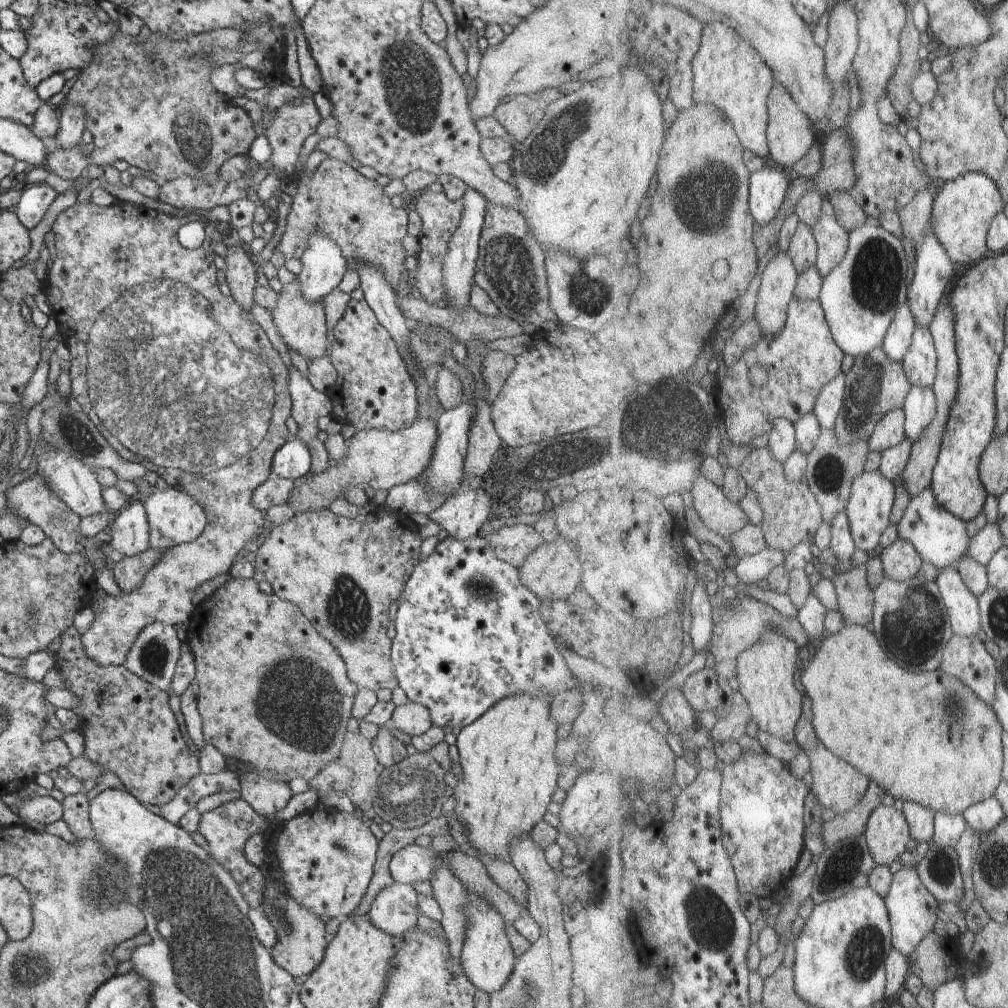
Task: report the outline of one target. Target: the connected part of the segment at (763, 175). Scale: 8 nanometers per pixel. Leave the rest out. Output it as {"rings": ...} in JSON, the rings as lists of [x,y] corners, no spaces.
{"rings":[[[763,167],[752,175],[752,210],[759,227],[769,225],[780,214],[791,190],[788,169]]]}

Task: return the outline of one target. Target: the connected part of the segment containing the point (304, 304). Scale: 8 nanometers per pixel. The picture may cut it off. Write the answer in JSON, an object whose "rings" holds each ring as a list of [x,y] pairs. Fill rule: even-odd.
{"rings":[[[299,280],[284,285],[278,295],[276,308],[272,312],[273,322],[280,333],[282,340],[289,350],[298,352],[308,363],[328,355],[328,327],[323,309],[323,300],[318,302],[306,301],[302,296]]]}

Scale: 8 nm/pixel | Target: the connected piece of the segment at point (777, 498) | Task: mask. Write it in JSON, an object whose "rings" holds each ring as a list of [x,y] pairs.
{"rings":[[[769,446],[753,450],[740,469],[751,488],[760,493],[767,516],[763,527],[770,547],[791,551],[802,543],[816,542],[816,536],[826,521],[826,512],[809,483],[790,480],[787,477],[787,466],[774,456]]]}

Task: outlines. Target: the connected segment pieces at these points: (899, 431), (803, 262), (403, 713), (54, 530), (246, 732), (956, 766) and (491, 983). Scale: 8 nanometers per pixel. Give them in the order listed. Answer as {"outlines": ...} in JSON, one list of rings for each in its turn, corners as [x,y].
{"outlines":[[[[904,408],[887,414],[879,422],[876,432],[869,442],[873,451],[884,453],[888,449],[902,444],[907,438],[907,412]]],[[[802,223],[796,236],[794,237],[790,256],[794,258],[800,274],[807,273],[819,263],[820,243],[816,238],[815,228],[806,223]]],[[[410,700],[404,705],[395,707],[391,719],[391,725],[394,728],[398,728],[398,730],[402,730],[412,737],[421,735],[433,725],[428,708]]],[[[34,474],[32,479],[23,480],[21,483],[9,488],[5,492],[7,508],[15,511],[17,516],[27,524],[39,526],[52,543],[63,553],[81,553],[84,548],[94,546],[99,549],[94,537],[88,537],[81,533],[80,525],[82,517],[73,511],[67,504],[58,498],[43,481],[42,475]]],[[[230,578],[210,598],[196,606],[187,629],[186,642],[189,643],[195,658],[195,677],[199,684],[197,706],[202,718],[203,737],[206,743],[212,743],[225,757],[249,765],[262,775],[266,772],[272,778],[287,783],[298,777],[307,781],[313,779],[330,761],[340,756],[347,721],[352,717],[351,708],[359,688],[348,678],[345,662],[338,651],[315,629],[315,626],[312,626],[299,606],[278,597],[274,592],[272,594],[262,592],[254,578],[242,580]]],[[[848,625],[842,632],[833,634],[825,640],[824,646],[817,650],[814,660],[801,672],[801,684],[806,692],[814,697],[815,725],[820,738],[842,758],[848,759],[856,768],[867,774],[872,780],[880,783],[895,798],[904,802],[916,801],[938,812],[951,815],[964,815],[975,804],[997,796],[998,789],[1003,785],[1007,754],[1005,746],[1005,724],[998,711],[987,700],[984,700],[964,679],[955,674],[946,673],[940,668],[935,671],[912,672],[902,668],[898,661],[892,660],[875,631],[862,625]]],[[[467,888],[466,890],[469,892],[469,902],[463,909],[463,914],[467,918],[467,929],[463,949],[460,951],[460,961],[469,981],[476,988],[492,994],[509,981],[516,956],[508,940],[502,916],[490,906],[489,902],[482,899],[482,896],[478,898],[471,890]]]]}

